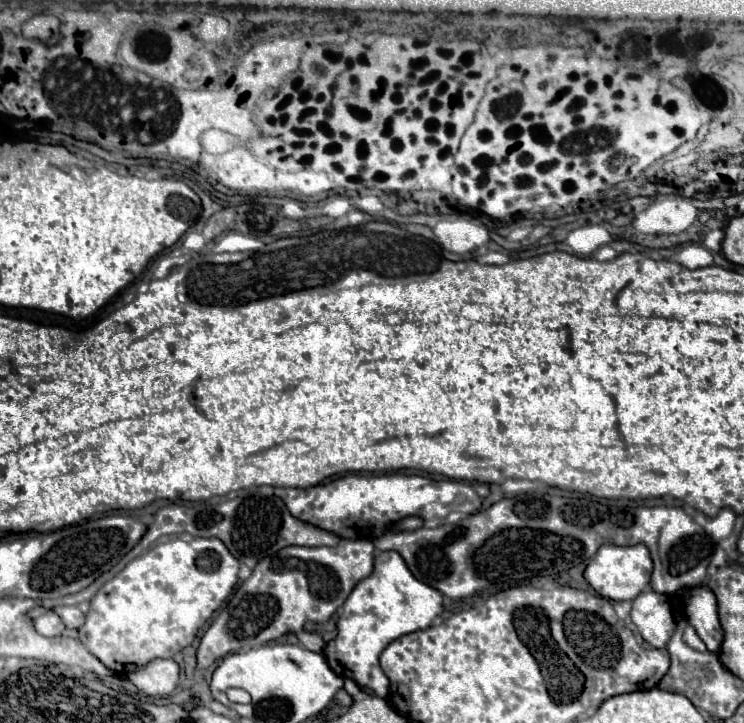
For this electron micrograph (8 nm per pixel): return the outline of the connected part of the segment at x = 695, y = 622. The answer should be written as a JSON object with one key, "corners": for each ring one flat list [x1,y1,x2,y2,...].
{"corners":[[705,586,691,588,683,612,689,618,691,626,697,630,699,638,707,644,707,648,711,652,719,652,719,646,723,642,723,628,719,624,717,602,713,592]]}

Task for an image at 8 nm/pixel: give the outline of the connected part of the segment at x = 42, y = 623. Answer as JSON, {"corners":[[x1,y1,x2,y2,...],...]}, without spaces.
{"corners":[[47,610,45,614,41,614,35,620,35,630,43,636,59,636,59,634,63,634,65,624,61,622,61,618,53,610]]}

